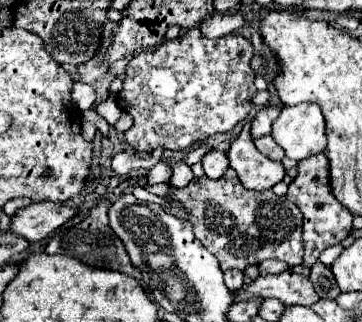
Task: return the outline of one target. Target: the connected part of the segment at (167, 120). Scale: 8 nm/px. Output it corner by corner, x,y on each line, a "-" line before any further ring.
198,28
182,32
178,38
164,42
154,50
136,54
124,72
124,86
116,98
118,106
134,118
130,130
124,132
126,142
140,154
150,154
156,148
190,150
196,142
206,140
218,132
230,132
252,110
252,96
256,94
254,72
250,68
252,42
240,34
228,34
218,40
202,36

